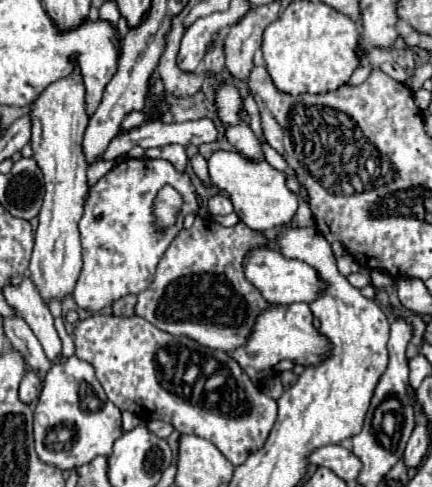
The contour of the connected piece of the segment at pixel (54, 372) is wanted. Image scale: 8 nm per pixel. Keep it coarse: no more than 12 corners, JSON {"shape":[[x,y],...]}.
{"shape":[[54,363],[34,411],[36,453],[74,469],[110,455],[120,409],[94,367]]}

